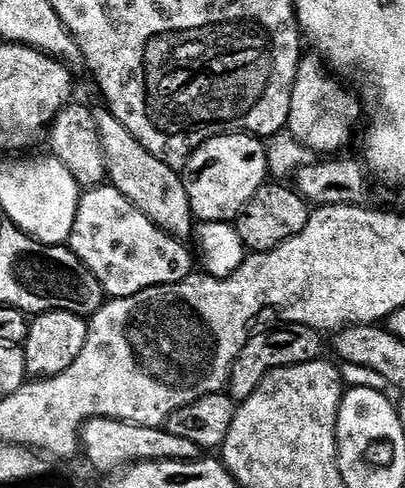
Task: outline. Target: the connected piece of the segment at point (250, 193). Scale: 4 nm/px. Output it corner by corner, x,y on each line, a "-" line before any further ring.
242,132
210,138
193,152
182,169
190,210
197,221
235,221
236,215
269,179
268,149
263,139

